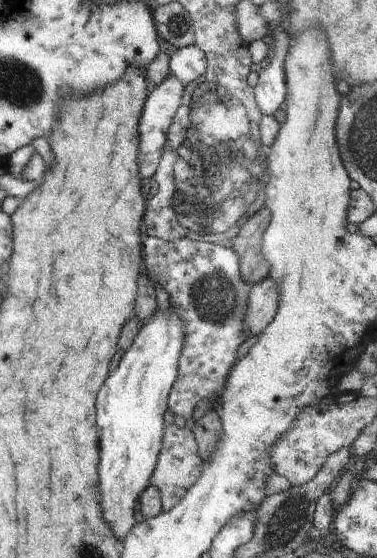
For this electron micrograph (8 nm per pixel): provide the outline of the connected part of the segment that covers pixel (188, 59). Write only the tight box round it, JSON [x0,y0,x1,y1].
[169,45,207,86]

